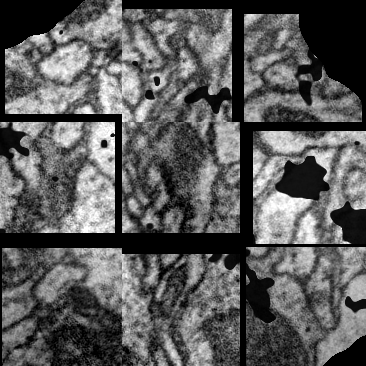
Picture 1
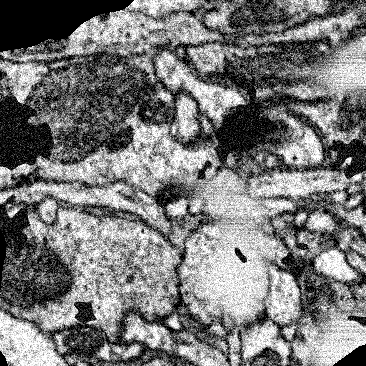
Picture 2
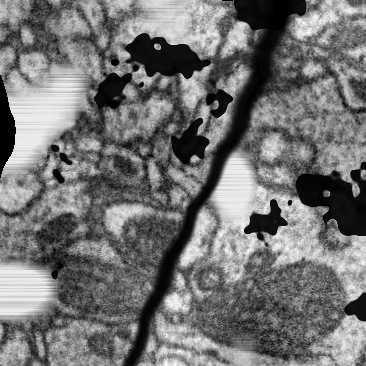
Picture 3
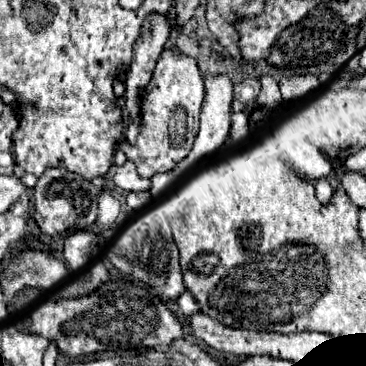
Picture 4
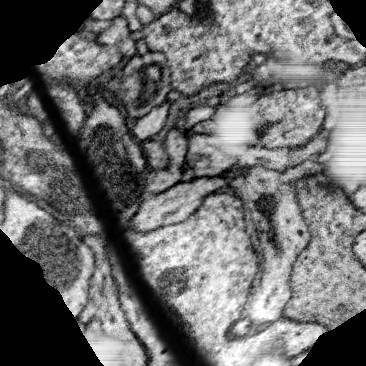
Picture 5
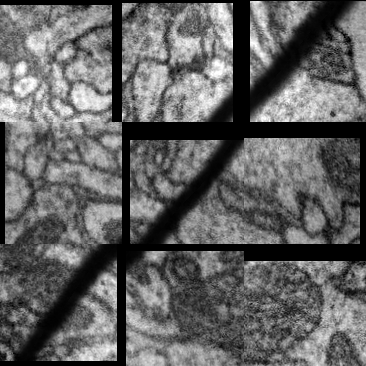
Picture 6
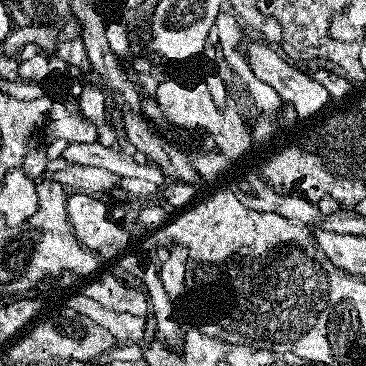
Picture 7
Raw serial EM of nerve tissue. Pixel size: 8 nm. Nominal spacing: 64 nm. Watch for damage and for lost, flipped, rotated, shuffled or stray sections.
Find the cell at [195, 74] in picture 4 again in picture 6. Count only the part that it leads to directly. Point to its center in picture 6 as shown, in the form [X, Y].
[197, 116]

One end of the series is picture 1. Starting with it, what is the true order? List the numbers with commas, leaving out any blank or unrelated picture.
1, 7, 2, 6, 3, 5, 4

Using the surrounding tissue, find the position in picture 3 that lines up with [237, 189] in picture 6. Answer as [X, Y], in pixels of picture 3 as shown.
[266, 192]

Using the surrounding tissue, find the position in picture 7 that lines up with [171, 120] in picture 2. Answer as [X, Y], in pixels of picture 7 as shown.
[185, 256]

